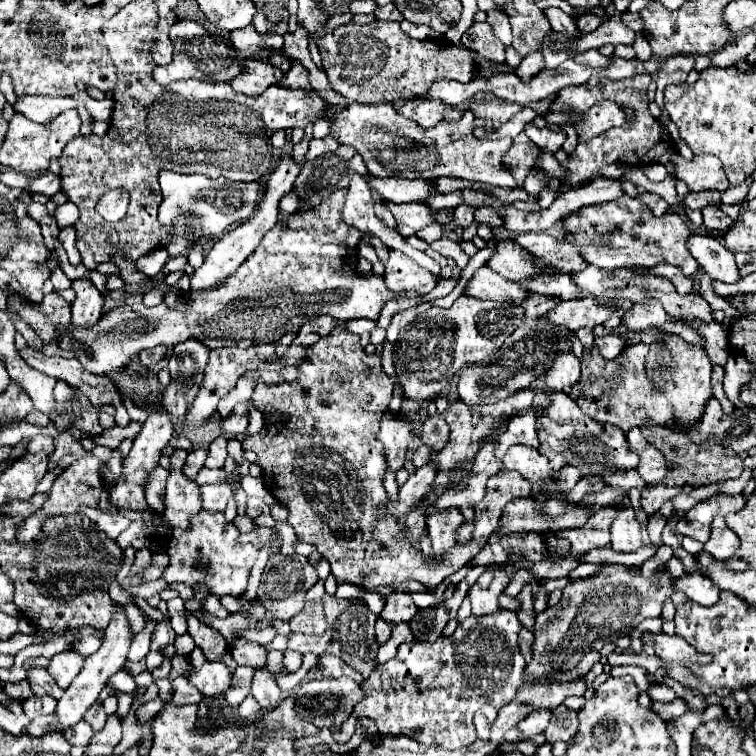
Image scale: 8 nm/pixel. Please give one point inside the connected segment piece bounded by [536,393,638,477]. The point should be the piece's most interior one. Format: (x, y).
(567, 437)

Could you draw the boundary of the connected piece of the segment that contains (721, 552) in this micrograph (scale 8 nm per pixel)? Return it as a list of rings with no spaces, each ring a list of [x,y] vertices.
[[[718,515],[712,523],[712,533],[710,533],[710,539],[704,543],[704,551],[708,551],[712,557],[716,559],[730,559],[740,547],[740,539],[738,535],[726,525],[724,517]]]

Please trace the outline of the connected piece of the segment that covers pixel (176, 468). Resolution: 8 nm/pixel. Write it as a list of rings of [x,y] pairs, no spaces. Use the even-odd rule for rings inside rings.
[[[176,449],[172,455],[172,471],[166,485],[166,513],[164,521],[172,527],[188,529],[188,519],[202,511],[200,503],[200,487],[194,481],[188,481],[180,471],[186,459],[184,449]]]

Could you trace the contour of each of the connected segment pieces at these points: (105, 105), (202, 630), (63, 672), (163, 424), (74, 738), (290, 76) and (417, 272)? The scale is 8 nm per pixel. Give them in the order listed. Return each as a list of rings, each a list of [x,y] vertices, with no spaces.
[[[80,91],[73,97],[81,100],[95,121],[110,121],[114,107],[113,99],[94,100],[85,91]]]
[[[188,613],[186,619],[188,619],[188,633],[192,635],[194,643],[202,649],[206,659],[209,661],[224,661],[224,663],[234,671],[238,665],[232,661],[230,655],[224,653],[224,651],[226,651],[226,641],[224,641],[224,637],[222,637],[216,629],[208,627],[206,623],[202,623],[202,621],[200,621],[196,615],[192,615],[192,613]]]
[[[66,651],[66,653],[58,653],[50,659],[48,663],[48,673],[52,675],[52,679],[62,687],[68,689],[68,685],[72,683],[72,679],[78,675],[78,671],[84,665],[84,657],[74,653],[74,651]]]
[[[156,409],[156,411],[148,411],[148,419],[140,431],[140,435],[134,439],[134,445],[128,453],[128,457],[124,459],[124,475],[130,475],[132,471],[146,471],[148,475],[156,469],[160,457],[162,457],[162,449],[168,445],[168,441],[172,439],[172,421],[170,415]]]
[[[80,721],[80,723],[72,725],[68,731],[64,731],[64,735],[72,745],[88,745],[92,735],[94,735],[94,731],[86,721]]]
[[[294,61],[292,69],[284,75],[284,81],[280,85],[288,87],[288,89],[302,89],[302,91],[312,89],[310,79],[308,79],[308,69],[300,61]]]
[[[397,250],[389,252],[384,281],[386,281],[388,289],[392,289],[392,291],[410,291],[410,289],[414,289],[420,295],[430,293],[438,283],[435,276],[428,269],[420,267],[416,261],[412,261]]]

